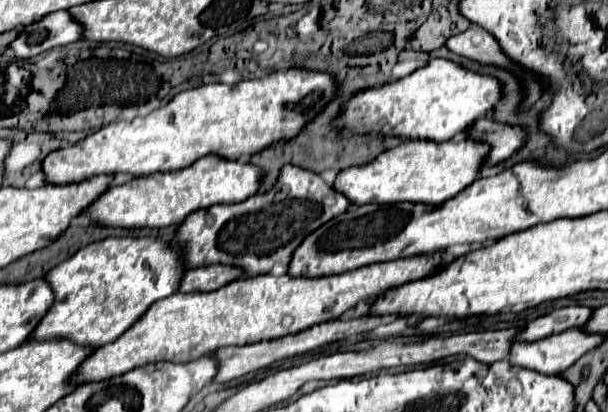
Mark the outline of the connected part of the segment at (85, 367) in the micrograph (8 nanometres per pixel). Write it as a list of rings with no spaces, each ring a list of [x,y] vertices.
[[[413,256],[361,266],[359,270],[323,278],[275,278],[271,274],[263,274],[229,282],[215,292],[173,294],[155,302],[143,318],[139,318],[129,330],[123,332],[123,336],[93,350],[93,354],[81,362],[77,372],[71,374],[69,382],[79,386],[85,382],[107,380],[151,362],[189,362],[191,358],[201,358],[203,354],[223,346],[243,346],[259,340],[295,334],[313,324],[335,320],[345,310],[355,308],[359,302],[369,302],[387,288],[425,278],[433,274],[441,264],[443,260],[439,260],[439,256],[433,260],[427,256]]]

